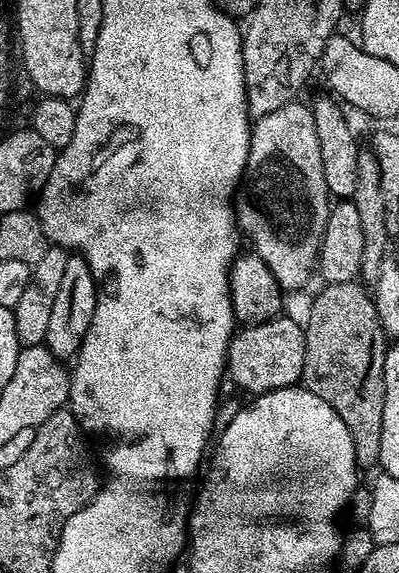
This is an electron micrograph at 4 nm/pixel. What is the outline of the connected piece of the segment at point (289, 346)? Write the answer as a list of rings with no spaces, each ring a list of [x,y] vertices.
[[[277,317],[265,323],[241,326],[228,343],[227,378],[233,379],[242,390],[249,391],[249,396],[255,397],[265,395],[268,391],[295,387],[304,378],[304,328],[299,322],[296,324],[294,320],[284,318]]]

